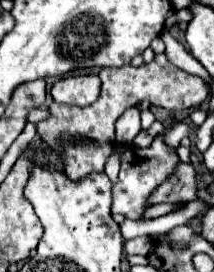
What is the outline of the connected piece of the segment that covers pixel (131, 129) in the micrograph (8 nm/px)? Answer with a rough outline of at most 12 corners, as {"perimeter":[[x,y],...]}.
{"perimeter":[[133,106],[117,120],[117,142],[131,144],[141,130]]}

